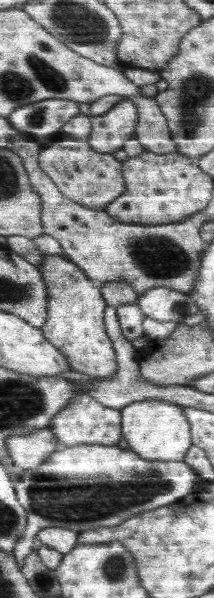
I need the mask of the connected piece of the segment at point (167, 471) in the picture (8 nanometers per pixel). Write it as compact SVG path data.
M86 444L60 448L41 468L29 469L16 480L21 504L29 509L30 524L18 543L16 556L23 569L34 542L46 528L69 528L79 533L115 527L142 512L177 503L193 493L198 475L183 461L147 460L120 446Z

